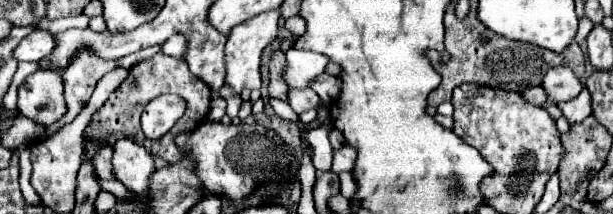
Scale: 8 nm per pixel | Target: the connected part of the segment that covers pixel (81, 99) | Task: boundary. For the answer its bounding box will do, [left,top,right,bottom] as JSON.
[47,46,161,136]

